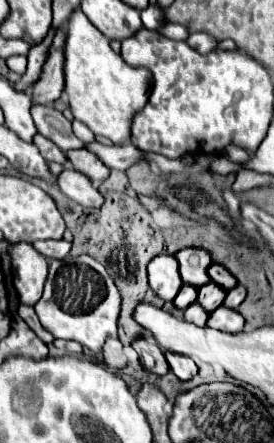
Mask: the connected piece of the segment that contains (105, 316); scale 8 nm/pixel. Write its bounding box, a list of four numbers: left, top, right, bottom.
[33,255,119,351]

